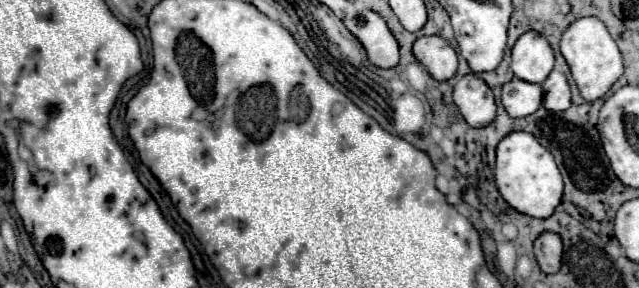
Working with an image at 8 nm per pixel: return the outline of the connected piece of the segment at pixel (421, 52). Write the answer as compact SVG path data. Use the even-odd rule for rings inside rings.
M440 35L418 37L414 41L412 53L416 61L420 61L436 81L450 81L454 77L458 57L444 37Z

